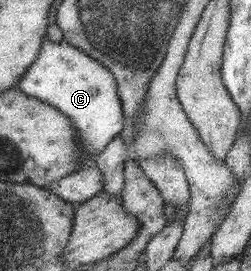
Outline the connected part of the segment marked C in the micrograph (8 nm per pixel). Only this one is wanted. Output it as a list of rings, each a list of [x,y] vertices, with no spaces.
[[[63,39],[58,42],[42,40],[38,56],[19,77],[17,89],[23,95],[46,103],[70,121],[81,148],[82,161],[93,161],[117,134],[121,134],[125,120],[114,76],[102,63]]]

